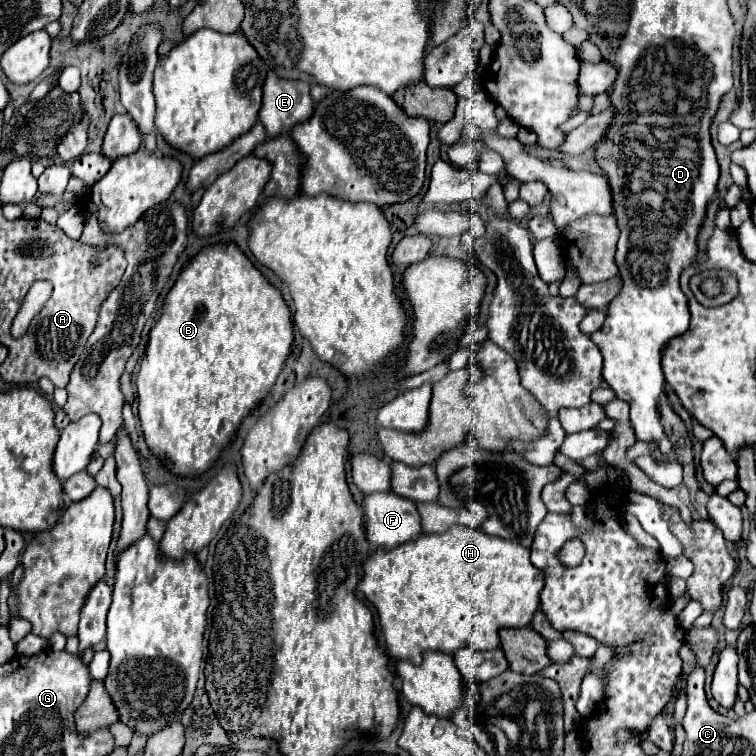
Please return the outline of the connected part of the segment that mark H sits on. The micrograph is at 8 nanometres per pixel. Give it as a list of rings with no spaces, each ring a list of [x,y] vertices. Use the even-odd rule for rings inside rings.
[[[452,526],[448,528],[448,532],[442,534],[424,534],[420,536],[420,540],[412,540],[412,544],[404,544],[400,548],[392,548],[392,552],[374,552],[366,558],[364,562],[364,576],[358,582],[358,590],[376,606],[378,616],[380,616],[380,626],[382,626],[382,638],[384,638],[384,646],[386,652],[394,658],[394,660],[410,660],[410,662],[420,662],[422,660],[422,652],[426,650],[440,650],[446,654],[452,654],[464,646],[472,646],[476,650],[492,650],[500,646],[500,638],[498,638],[498,630],[500,628],[524,628],[530,624],[534,612],[540,606],[540,590],[544,588],[544,574],[534,568],[534,564],[530,562],[530,550],[524,548],[522,544],[516,544],[512,540],[504,540],[504,538],[496,538],[496,536],[488,536],[486,532],[478,530],[478,528],[468,528],[468,526]]]

